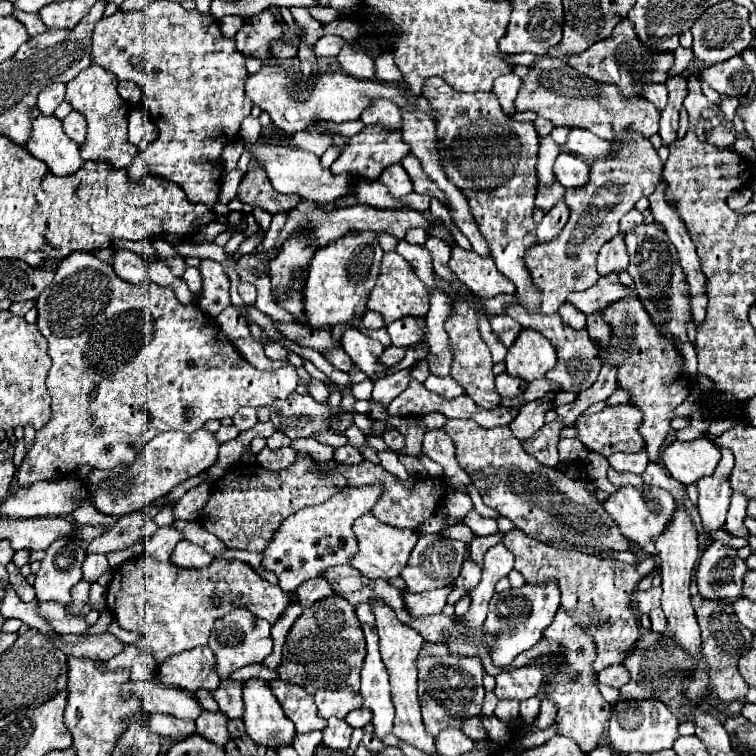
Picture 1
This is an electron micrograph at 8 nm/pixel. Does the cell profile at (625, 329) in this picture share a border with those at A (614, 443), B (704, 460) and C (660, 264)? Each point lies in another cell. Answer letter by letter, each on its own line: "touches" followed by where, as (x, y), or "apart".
A: touches (641, 422)
B: touches (661, 454)
C: touches (649, 315)

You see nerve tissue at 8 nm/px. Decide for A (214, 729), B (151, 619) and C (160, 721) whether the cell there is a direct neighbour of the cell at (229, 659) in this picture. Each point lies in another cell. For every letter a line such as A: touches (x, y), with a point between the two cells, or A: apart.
A: apart
B: touches (233, 610)
C: apart

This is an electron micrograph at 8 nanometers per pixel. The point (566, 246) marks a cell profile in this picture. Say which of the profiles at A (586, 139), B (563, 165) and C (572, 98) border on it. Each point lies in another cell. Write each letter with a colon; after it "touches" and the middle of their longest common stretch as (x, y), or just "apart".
A: touches (605, 157)
B: touches (585, 184)
C: touches (621, 141)

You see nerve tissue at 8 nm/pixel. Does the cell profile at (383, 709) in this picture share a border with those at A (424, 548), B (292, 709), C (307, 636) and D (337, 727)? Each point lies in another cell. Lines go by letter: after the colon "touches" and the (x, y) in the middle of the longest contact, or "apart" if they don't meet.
A: apart
B: apart
C: touches (365, 645)
D: apart

